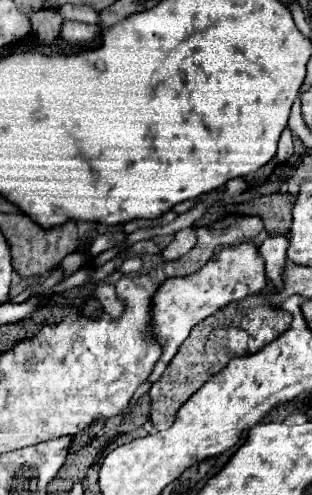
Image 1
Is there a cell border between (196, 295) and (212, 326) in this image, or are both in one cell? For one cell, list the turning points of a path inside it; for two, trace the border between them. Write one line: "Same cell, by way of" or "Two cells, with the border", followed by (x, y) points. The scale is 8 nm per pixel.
Two cells, with the border (180, 349), (182, 342), (188, 337), (190, 330), (196, 324), (205, 320), (208, 316), (213, 316), (218, 310), (225, 308), (228, 304), (243, 299)

